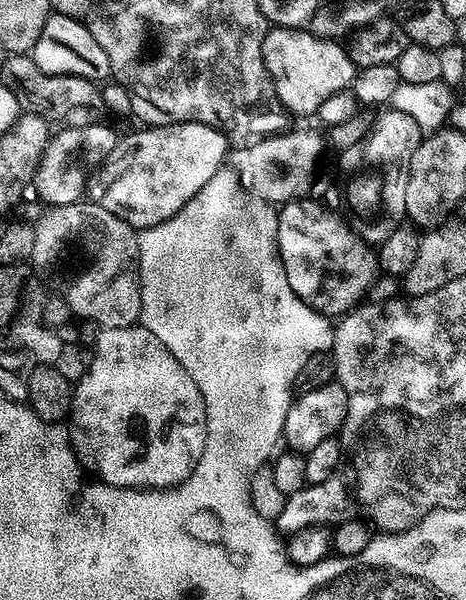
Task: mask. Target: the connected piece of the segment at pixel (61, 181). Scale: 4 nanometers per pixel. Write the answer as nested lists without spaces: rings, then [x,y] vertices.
[[[102,121],[90,124],[86,128],[66,125],[62,129],[63,131],[55,130],[51,134],[50,143],[44,149],[32,184],[32,191],[43,199],[43,204],[51,207],[79,202],[87,194],[91,175],[106,160],[108,153],[112,153],[120,138],[119,132],[105,127]]]

